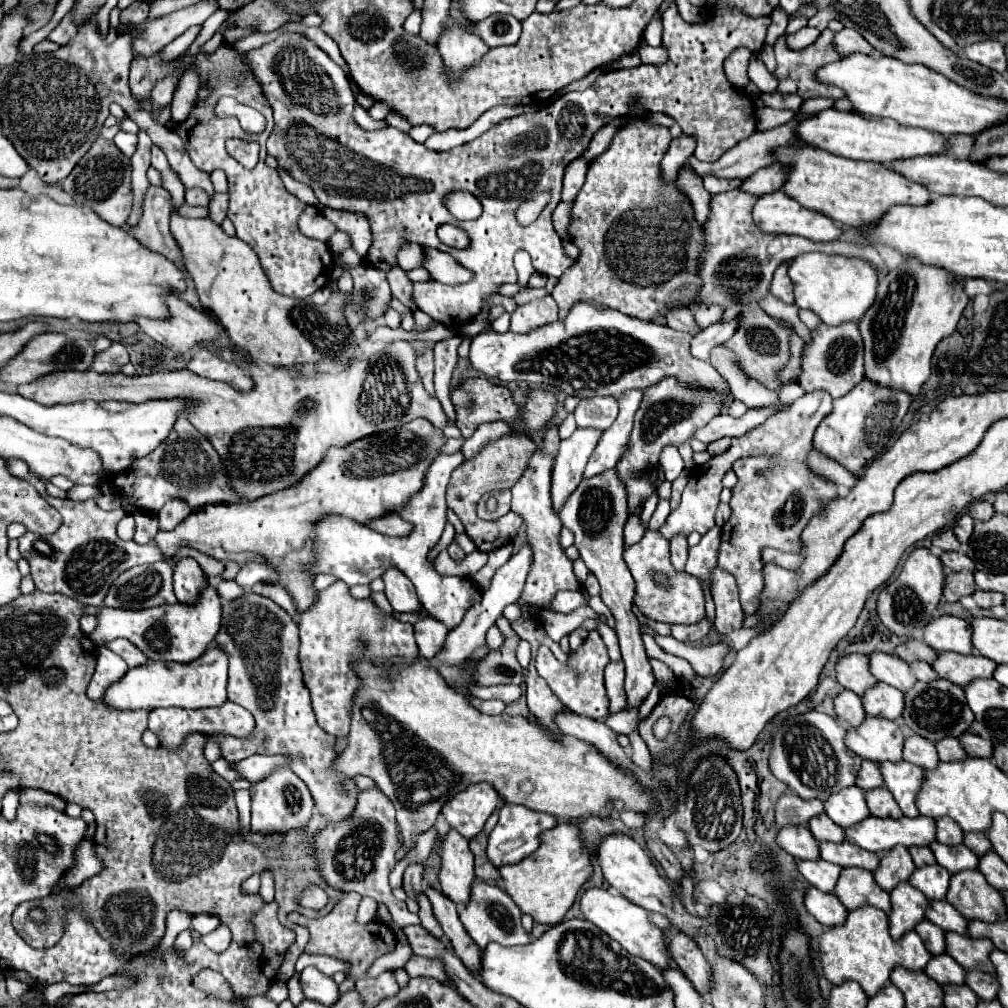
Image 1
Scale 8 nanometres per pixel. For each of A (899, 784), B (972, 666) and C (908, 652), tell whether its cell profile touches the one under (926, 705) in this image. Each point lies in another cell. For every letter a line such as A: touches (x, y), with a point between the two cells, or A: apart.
A: apart
B: touches (950, 681)
C: apart

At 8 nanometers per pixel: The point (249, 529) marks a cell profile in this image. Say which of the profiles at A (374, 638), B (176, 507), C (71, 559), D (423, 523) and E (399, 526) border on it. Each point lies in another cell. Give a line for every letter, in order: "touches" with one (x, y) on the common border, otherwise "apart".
A: touches (311, 606)
B: touches (177, 524)
C: touches (159, 550)
D: touches (324, 517)
E: touches (383, 515)

